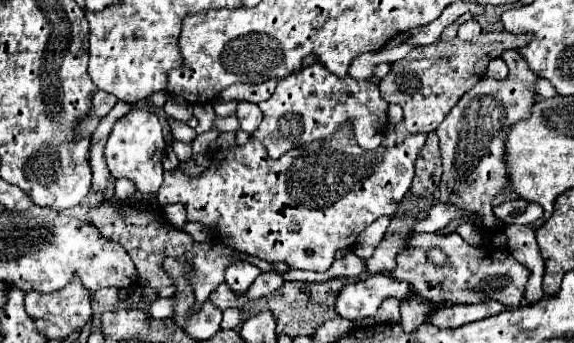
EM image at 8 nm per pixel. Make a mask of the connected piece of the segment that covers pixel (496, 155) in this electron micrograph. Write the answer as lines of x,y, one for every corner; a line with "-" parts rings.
507,51
501,59
509,65
509,75
503,81
483,79
469,89
457,105
449,111
443,123
437,127
443,157
443,177
439,193
443,203
453,203
459,209
475,211
481,215
485,227
497,227
499,221
493,215
493,197
509,187
509,171
505,169
505,135
509,127
521,119
529,119
533,103
539,101
535,85
539,81
519,51

